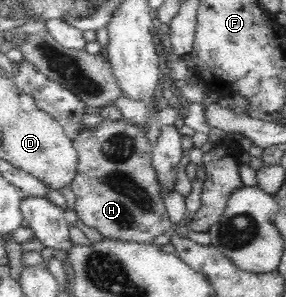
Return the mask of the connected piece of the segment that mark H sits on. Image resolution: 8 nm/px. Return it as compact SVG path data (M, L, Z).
M105 120L97 128L86 128L73 138L73 147L78 154L77 175L71 184L75 193L74 210L78 220L89 228L95 228L104 238L120 242L148 243L172 228L172 222L165 207L157 171L152 165L151 143L145 135L147 129L129 125L127 121Z

